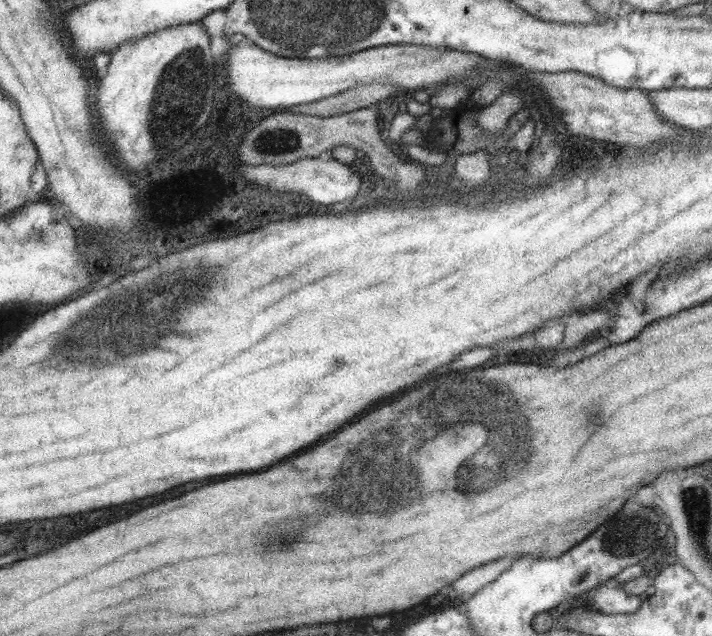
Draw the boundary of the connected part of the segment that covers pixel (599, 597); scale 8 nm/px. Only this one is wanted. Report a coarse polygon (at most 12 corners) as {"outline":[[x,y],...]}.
{"outline":[[620,582],[599,583],[592,609],[603,614],[635,612],[639,595],[623,592]]}

